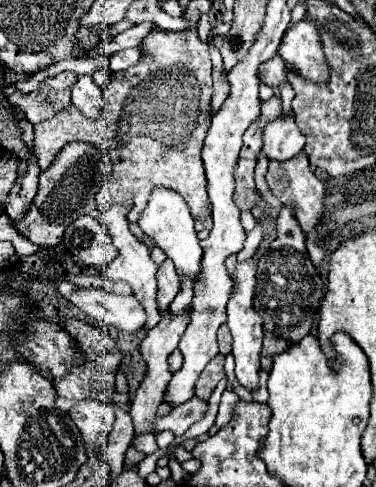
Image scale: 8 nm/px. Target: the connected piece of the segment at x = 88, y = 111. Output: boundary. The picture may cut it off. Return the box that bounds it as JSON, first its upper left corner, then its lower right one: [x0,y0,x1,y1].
[71,76,103,118]

